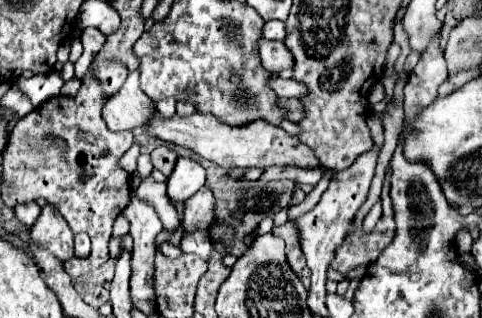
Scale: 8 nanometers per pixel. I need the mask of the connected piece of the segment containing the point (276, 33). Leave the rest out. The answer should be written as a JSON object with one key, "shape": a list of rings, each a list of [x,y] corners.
{"shape":[[[268,20],[268,22],[266,22],[266,26],[264,26],[264,38],[284,40],[284,36],[286,36],[284,22],[278,22],[278,20]]]}

